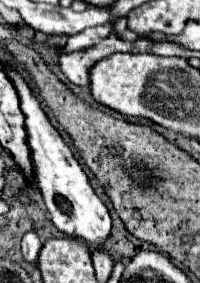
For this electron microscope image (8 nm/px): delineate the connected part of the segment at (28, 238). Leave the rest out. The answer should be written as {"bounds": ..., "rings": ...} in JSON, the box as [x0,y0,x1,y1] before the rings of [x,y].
{"bounds":[22,230,42,264],"rings":[[[30,230],[30,232],[26,232],[26,234],[22,236],[22,256],[24,256],[30,264],[36,264],[40,248],[42,248],[42,240],[38,238],[38,234],[36,234],[34,230]]]}

